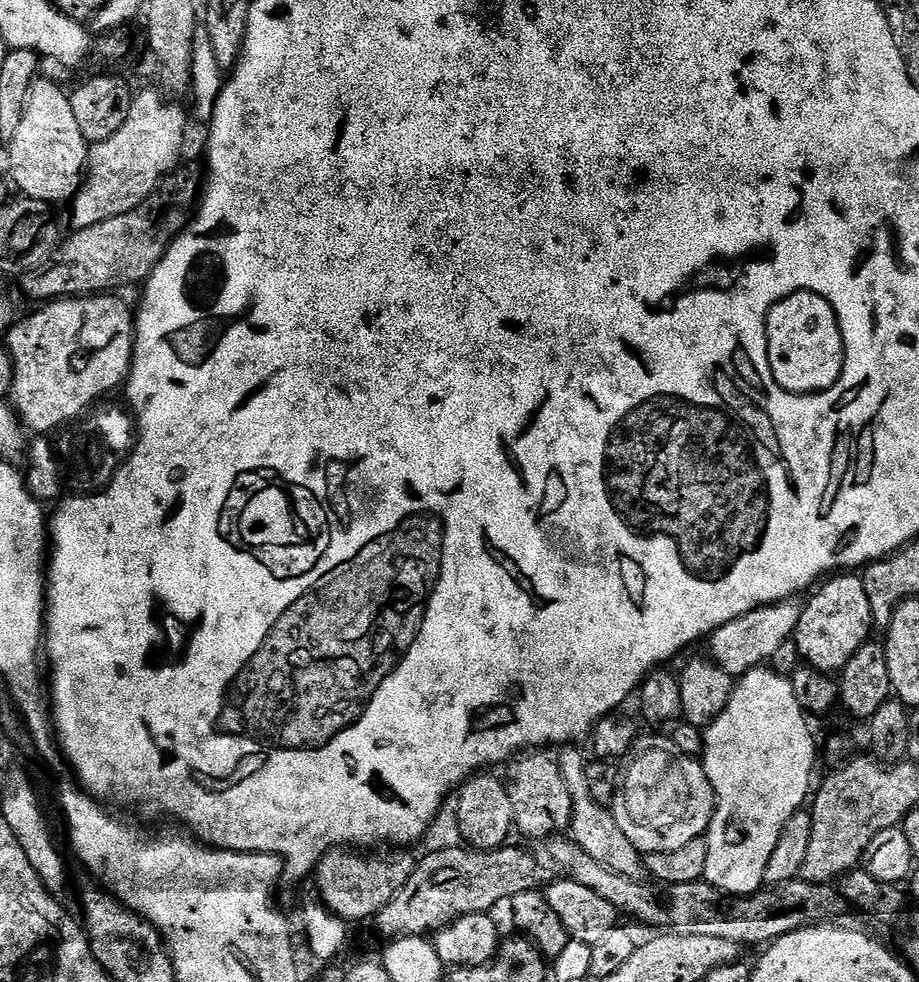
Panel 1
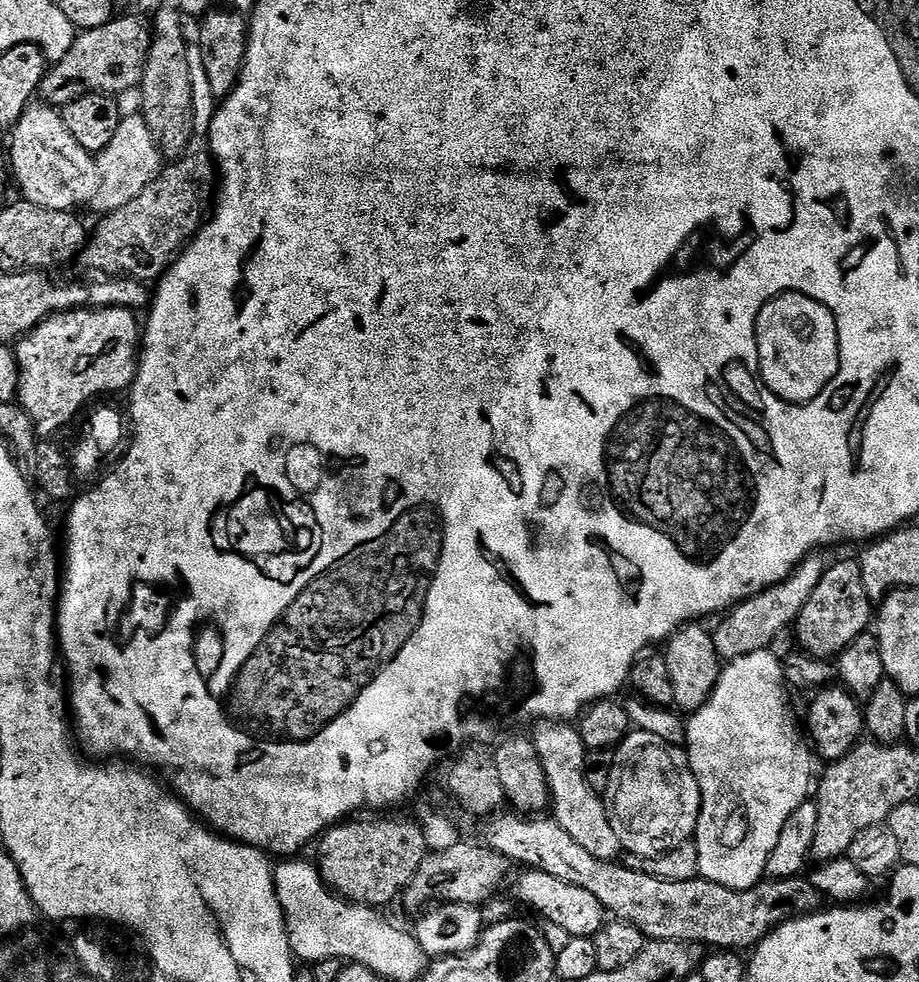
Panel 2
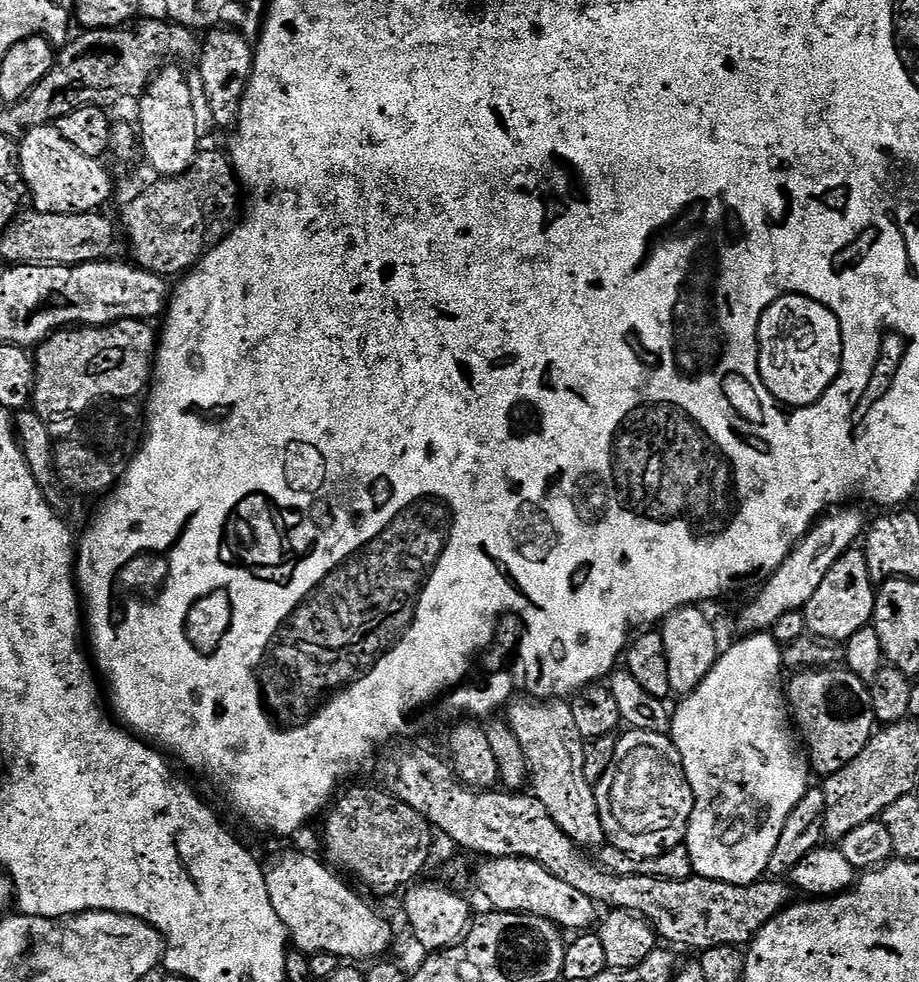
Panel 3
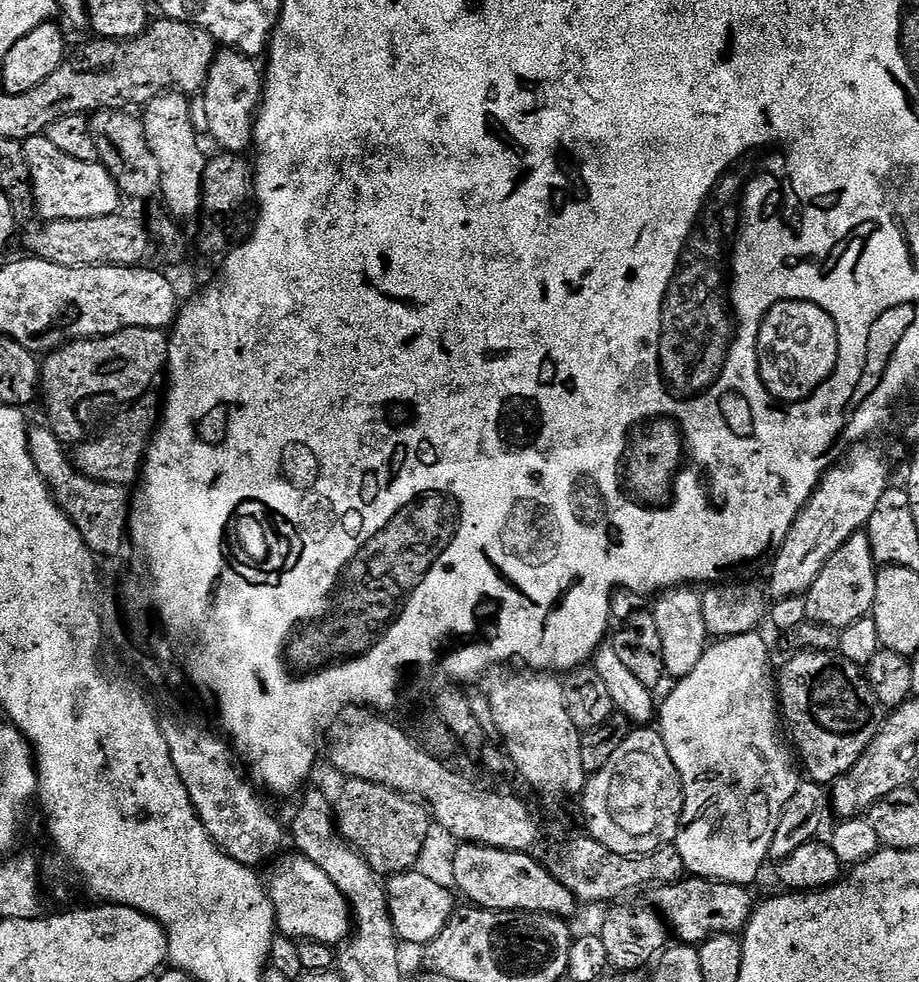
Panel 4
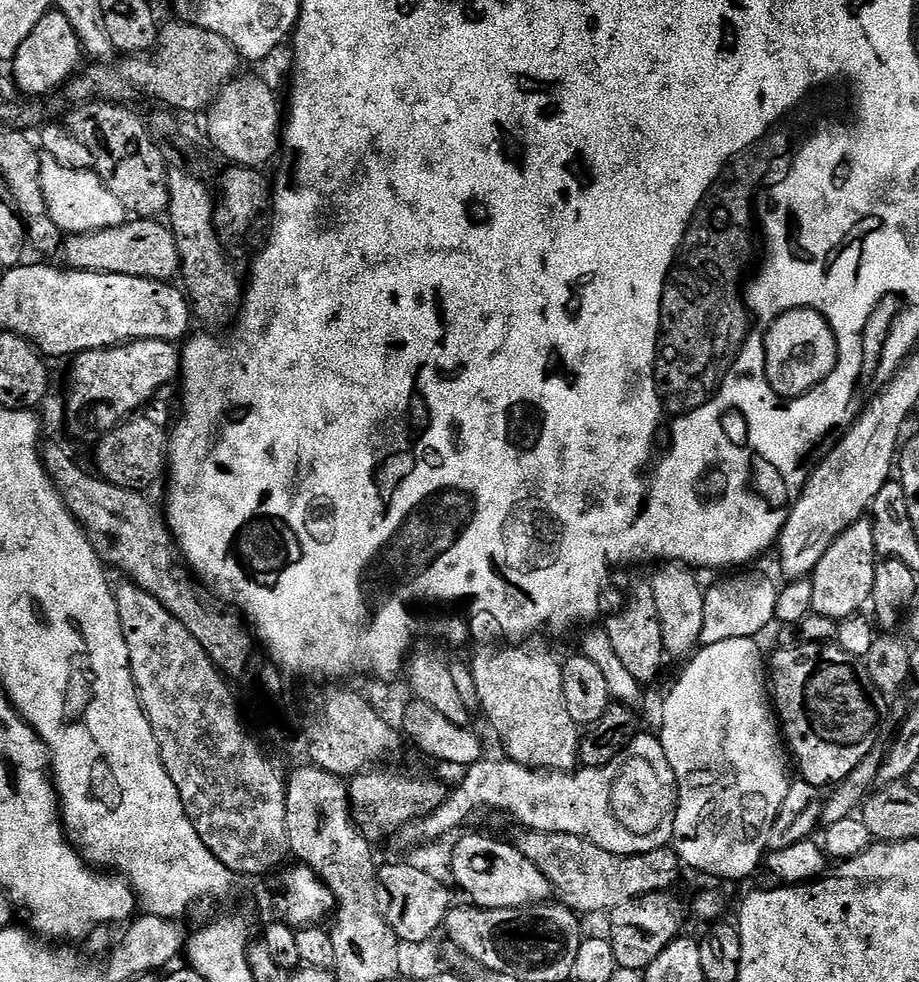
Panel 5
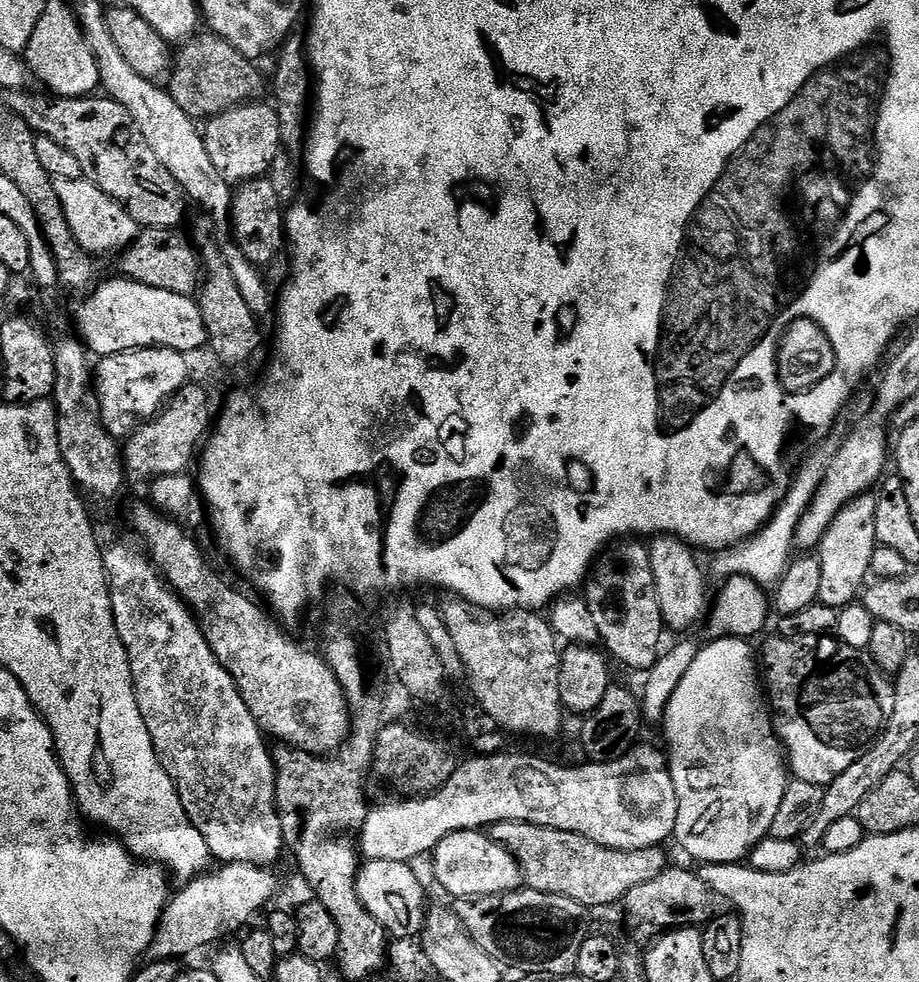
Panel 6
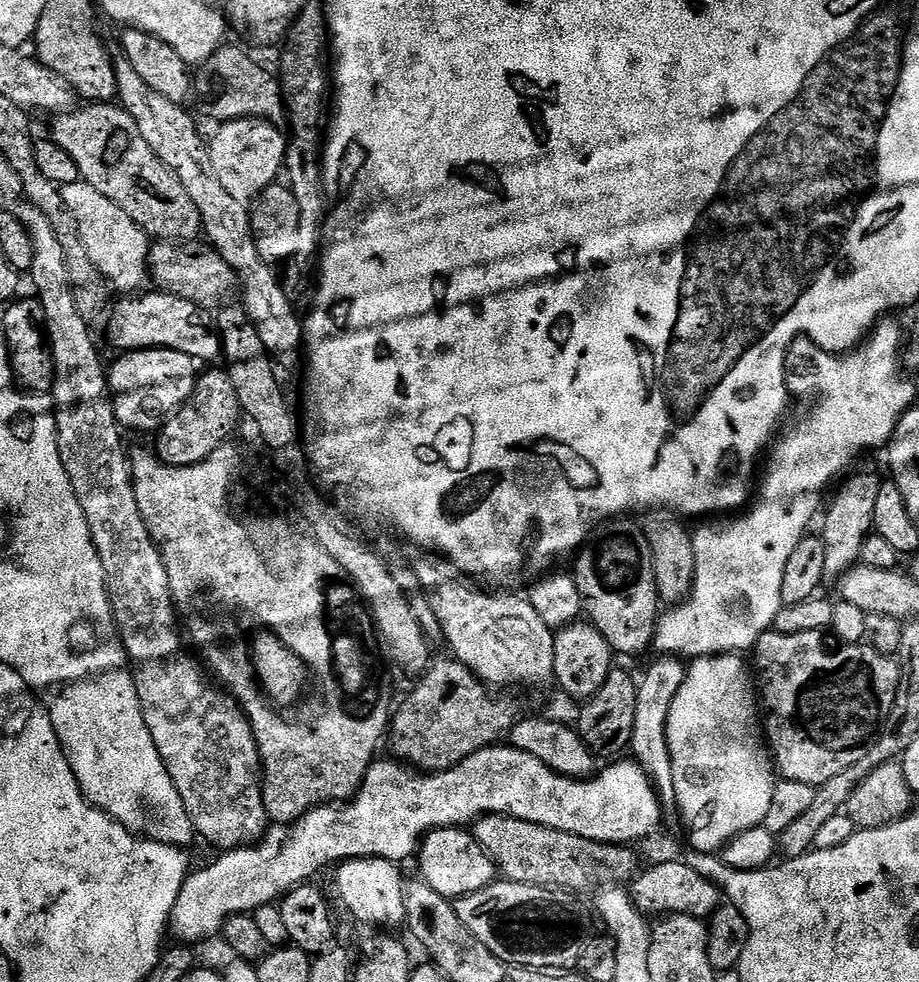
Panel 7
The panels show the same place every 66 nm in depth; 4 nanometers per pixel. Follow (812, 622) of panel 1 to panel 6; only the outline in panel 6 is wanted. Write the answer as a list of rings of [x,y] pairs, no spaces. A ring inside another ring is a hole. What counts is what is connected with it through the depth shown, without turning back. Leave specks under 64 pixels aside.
[[[865,494],[854,498],[840,513],[830,530],[822,538],[818,555],[822,566],[822,583],[818,594],[819,603],[835,610],[845,608],[847,604],[857,603],[870,580],[870,558],[877,548],[874,534],[875,495]]]

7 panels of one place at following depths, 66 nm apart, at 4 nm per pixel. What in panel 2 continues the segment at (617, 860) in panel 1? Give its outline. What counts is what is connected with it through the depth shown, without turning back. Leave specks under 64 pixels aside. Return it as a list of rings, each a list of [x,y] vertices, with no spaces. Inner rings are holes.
[[[544,722],[534,735],[534,743],[538,750],[538,758],[542,762],[542,770],[546,772],[548,795],[550,797],[550,812],[578,842],[578,846],[594,854],[594,858],[615,861],[616,855],[621,855],[620,832],[613,817],[604,809],[601,793],[595,792],[586,782],[584,767],[589,749],[584,747],[579,731],[568,722]]]

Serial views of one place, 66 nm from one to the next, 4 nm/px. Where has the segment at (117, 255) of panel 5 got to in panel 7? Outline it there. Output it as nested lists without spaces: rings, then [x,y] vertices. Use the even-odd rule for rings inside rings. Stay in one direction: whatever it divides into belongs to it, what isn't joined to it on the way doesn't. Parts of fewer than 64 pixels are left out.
[[[207,242],[153,243],[148,250],[148,270],[151,283],[159,291],[194,302],[205,310],[219,309],[227,301],[224,299],[238,288],[234,270],[226,266],[223,258]]]

